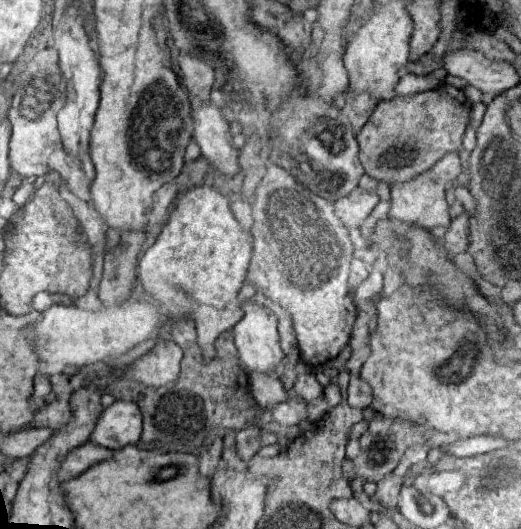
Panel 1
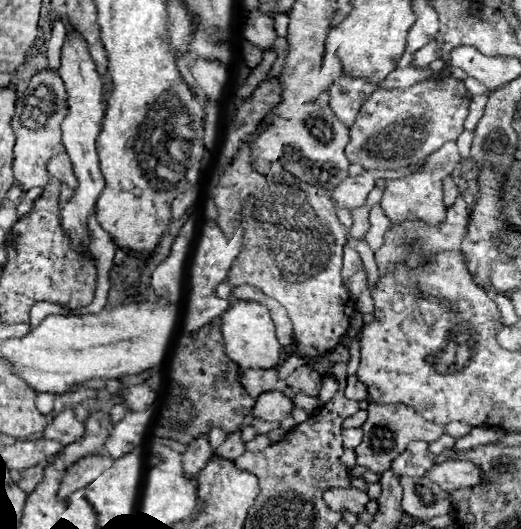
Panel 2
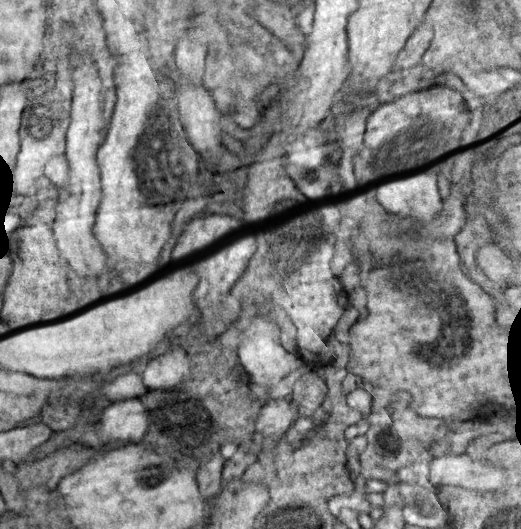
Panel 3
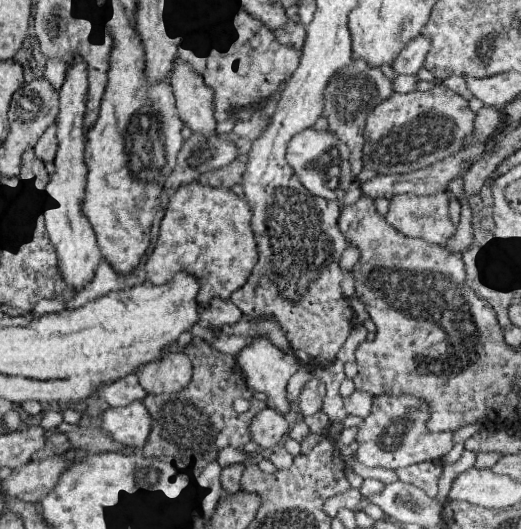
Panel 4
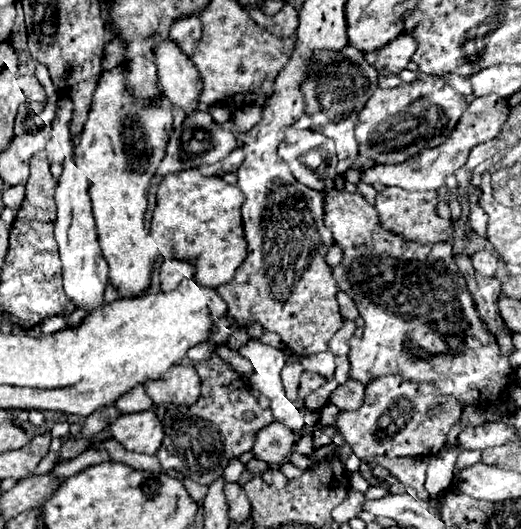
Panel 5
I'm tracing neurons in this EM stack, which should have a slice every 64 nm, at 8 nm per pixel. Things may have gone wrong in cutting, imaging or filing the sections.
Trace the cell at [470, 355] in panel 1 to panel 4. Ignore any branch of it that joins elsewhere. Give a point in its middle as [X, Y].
[435, 339]

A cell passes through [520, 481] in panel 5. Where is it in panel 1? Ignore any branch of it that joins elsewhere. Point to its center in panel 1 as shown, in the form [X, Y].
[438, 483]

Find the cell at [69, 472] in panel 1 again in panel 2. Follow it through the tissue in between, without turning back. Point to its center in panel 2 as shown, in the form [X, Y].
[92, 468]

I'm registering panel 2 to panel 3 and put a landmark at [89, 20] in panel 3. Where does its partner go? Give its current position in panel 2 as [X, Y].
[83, 14]

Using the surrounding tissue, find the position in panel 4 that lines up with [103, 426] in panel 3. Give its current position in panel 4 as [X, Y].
[102, 429]

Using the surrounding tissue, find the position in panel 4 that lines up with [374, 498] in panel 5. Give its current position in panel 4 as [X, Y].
[365, 489]

